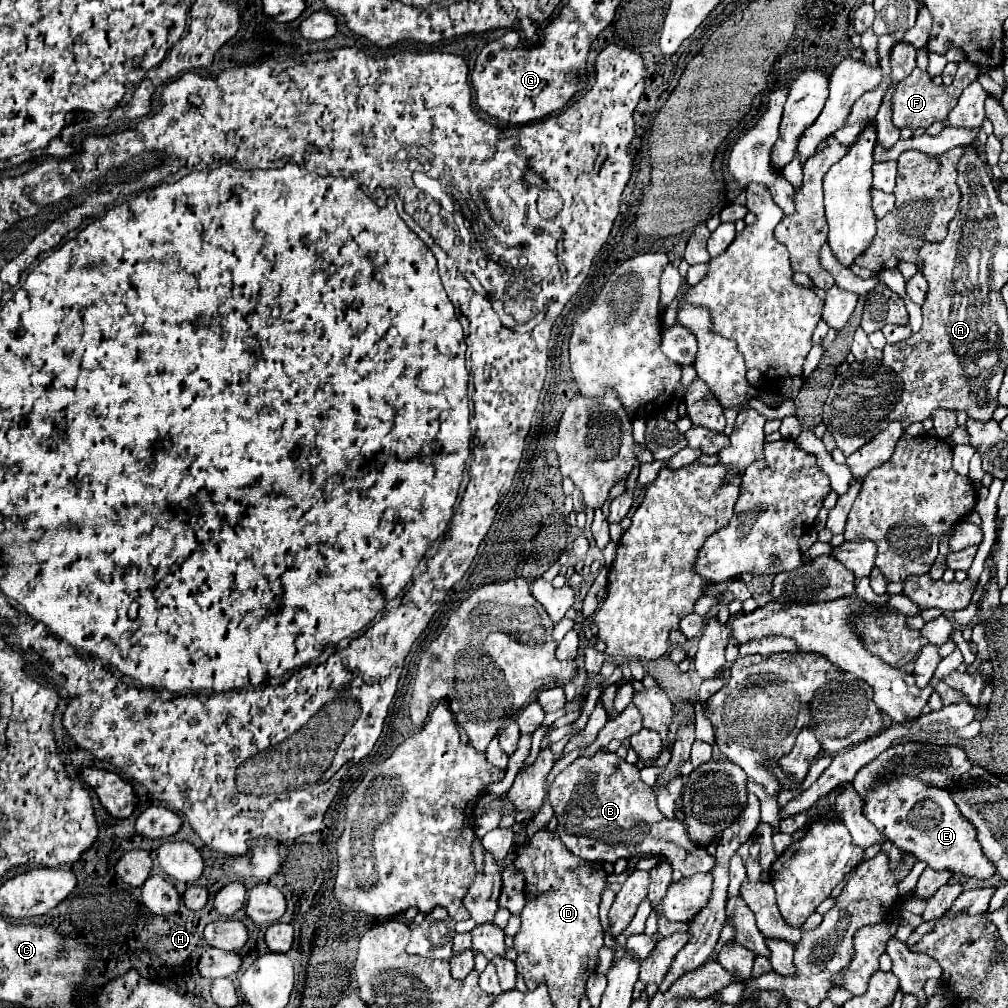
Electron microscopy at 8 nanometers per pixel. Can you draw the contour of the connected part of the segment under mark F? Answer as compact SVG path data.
M962 59L958 63L958 73L954 77L954 83L950 87L946 85L934 85L932 79L928 77L926 71L920 71L918 67L898 85L894 97L892 97L892 111L894 111L894 125L896 127L908 127L908 129L918 129L918 127L930 127L934 121L944 121L946 115L950 113L950 109L958 103L960 93L978 77L978 67L974 67L974 63L970 63L968 59Z

